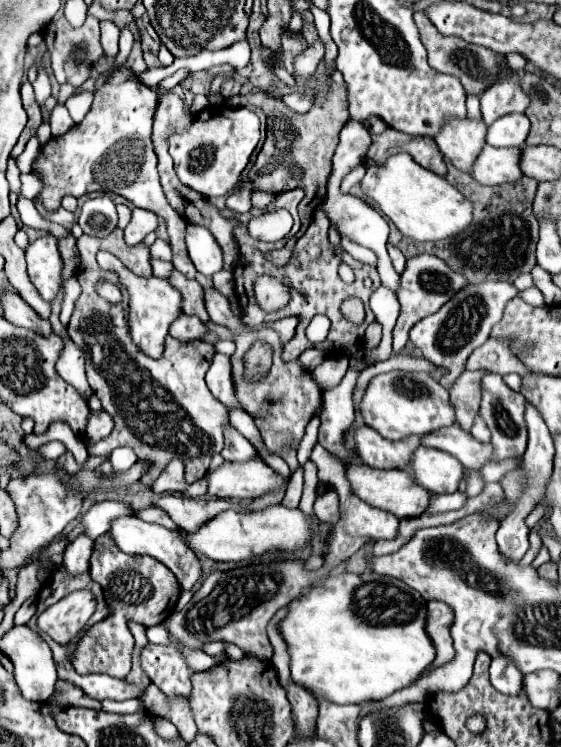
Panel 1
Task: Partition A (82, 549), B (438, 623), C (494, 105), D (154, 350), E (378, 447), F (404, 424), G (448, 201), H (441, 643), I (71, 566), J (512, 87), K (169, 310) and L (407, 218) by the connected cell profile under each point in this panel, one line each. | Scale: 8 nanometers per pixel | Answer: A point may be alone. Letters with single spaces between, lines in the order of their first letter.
A I
B H
C J
D K
E
F
G L

